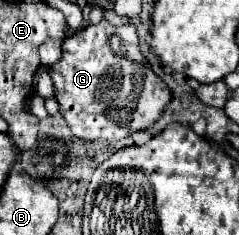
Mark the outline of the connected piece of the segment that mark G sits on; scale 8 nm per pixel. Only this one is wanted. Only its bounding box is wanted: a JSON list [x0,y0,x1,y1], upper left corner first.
[50,20,172,140]

